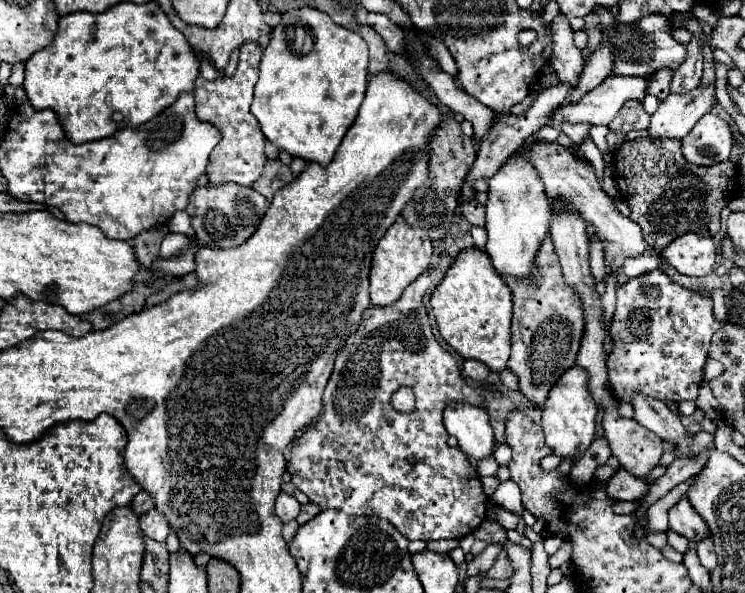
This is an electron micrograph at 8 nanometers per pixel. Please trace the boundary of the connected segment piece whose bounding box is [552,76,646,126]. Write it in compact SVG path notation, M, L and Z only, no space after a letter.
M608 76L596 90L584 94L578 102L568 102L552 112L556 124L604 124L608 126L622 104L630 98L646 96L646 78Z

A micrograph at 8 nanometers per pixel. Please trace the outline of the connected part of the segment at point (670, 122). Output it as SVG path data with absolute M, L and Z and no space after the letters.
M714 86L696 88L688 94L670 94L650 118L648 138L684 138L714 102Z

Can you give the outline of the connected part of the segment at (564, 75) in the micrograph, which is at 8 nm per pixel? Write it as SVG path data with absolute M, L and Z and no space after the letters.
M556 16L552 20L552 68L556 70L562 84L568 84L570 88L576 88L580 82L580 74L586 66L586 58L582 52L574 46L572 40L572 28L568 20Z

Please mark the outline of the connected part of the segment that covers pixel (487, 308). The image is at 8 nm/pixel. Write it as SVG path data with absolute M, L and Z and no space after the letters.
M478 248L462 250L446 272L442 284L432 292L430 304L442 338L462 358L478 360L494 372L502 372L506 368L510 356L512 292L506 282L496 276L486 252Z

